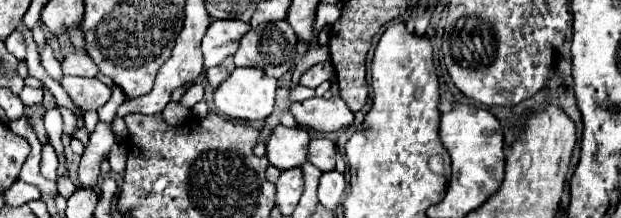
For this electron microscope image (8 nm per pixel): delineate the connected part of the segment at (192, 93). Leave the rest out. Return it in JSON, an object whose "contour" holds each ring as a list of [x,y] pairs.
{"contour":[[[193,85],[193,87],[189,87],[187,89],[187,93],[181,97],[181,105],[185,107],[185,109],[193,109],[193,105],[197,103],[197,101],[201,101],[203,99],[203,87],[201,85]]]}

